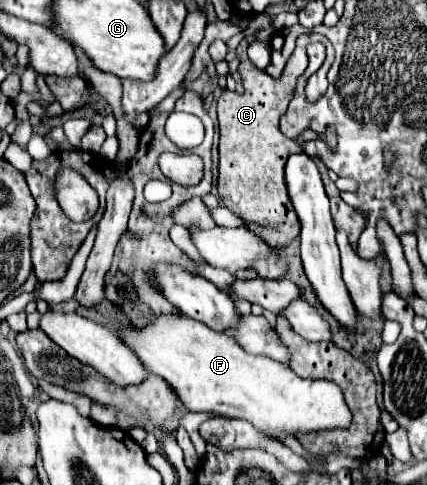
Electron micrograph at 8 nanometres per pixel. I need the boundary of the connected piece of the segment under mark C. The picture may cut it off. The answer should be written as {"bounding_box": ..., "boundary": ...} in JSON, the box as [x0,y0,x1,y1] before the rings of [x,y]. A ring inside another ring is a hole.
{"bounding_box":[218,35,316,249],"boundary":[[[300,35],[296,49],[282,73],[282,79],[270,77],[266,71],[258,71],[252,61],[242,61],[238,73],[242,75],[244,93],[224,89],[218,99],[218,121],[220,121],[220,165],[218,165],[218,193],[224,205],[246,221],[248,229],[258,233],[270,247],[284,249],[294,237],[300,235],[300,223],[294,215],[294,207],[284,187],[284,165],[292,153],[304,151],[302,143],[316,139],[312,129],[300,133],[300,143],[280,133],[278,121],[286,113],[288,101],[292,99],[296,79],[308,65],[306,47],[314,43],[314,37]]]}

